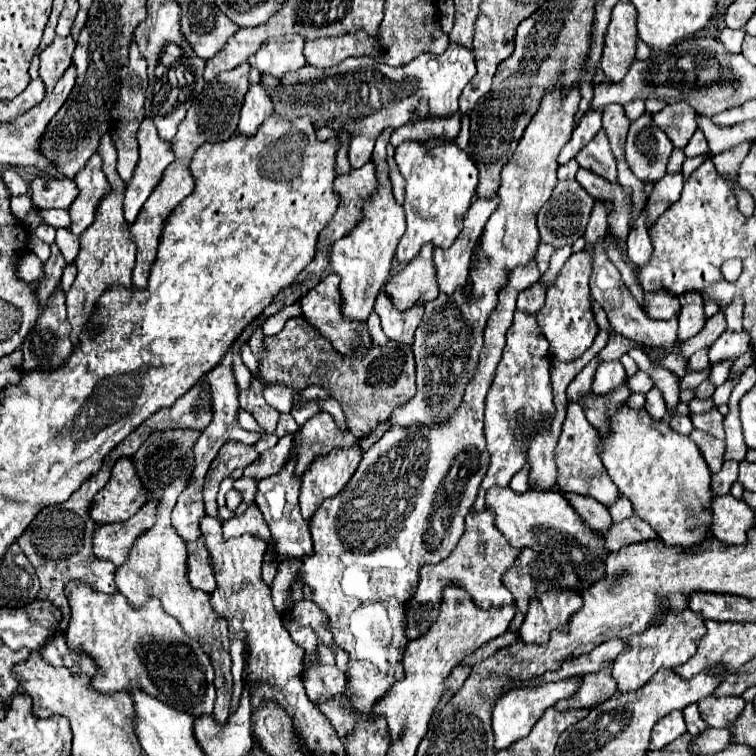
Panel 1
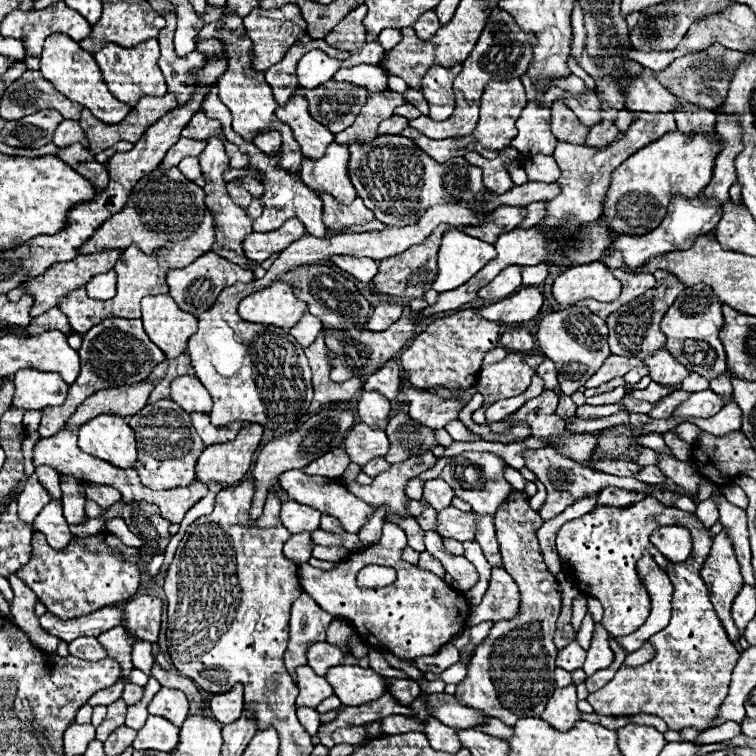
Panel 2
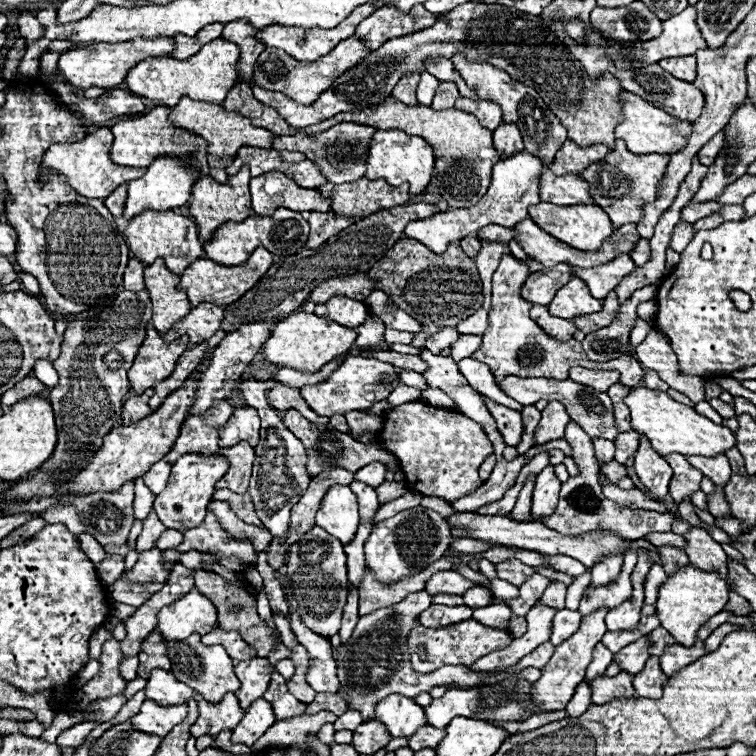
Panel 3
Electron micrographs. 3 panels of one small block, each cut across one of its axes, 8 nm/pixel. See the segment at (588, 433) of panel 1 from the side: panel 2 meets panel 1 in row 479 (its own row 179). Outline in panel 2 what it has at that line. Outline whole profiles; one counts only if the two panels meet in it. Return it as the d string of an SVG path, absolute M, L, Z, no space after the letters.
M642 112L640 118L636 122L630 124L630 128L626 130L626 134L620 134L610 146L606 148L590 148L590 146L578 146L578 144L568 144L568 142L558 142L556 150L554 150L554 158L562 170L562 176L556 180L556 184L560 186L560 194L552 200L546 200L546 216L540 224L536 224L536 228L542 234L548 234L550 230L556 234L554 240L548 238L548 256L560 256L564 250L560 250L560 242L568 242L568 240L576 240L582 226L596 222L600 218L600 206L604 200L604 194L610 186L610 174L616 166L620 166L620 162L624 162L626 158L630 158L634 152L638 152L640 148L652 144L654 140L662 138L664 132L674 132L676 130L676 122L674 122L674 114L650 114L650 112Z

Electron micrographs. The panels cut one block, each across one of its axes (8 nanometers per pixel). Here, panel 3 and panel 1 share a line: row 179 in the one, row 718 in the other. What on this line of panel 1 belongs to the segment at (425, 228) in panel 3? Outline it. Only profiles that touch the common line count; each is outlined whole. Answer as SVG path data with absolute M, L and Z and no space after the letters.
M572 676L568 680L560 680L560 682L548 682L542 686L532 686L532 688L512 688L506 694L502 694L498 698L498 702L494 704L492 710L492 730L494 730L494 748L496 750L504 750L510 748L514 742L518 742L520 738L528 736L528 732L534 728L536 720L540 720L540 716L544 714L544 708L552 708L556 702L570 698L572 694L576 694L578 686L580 686L582 676Z

